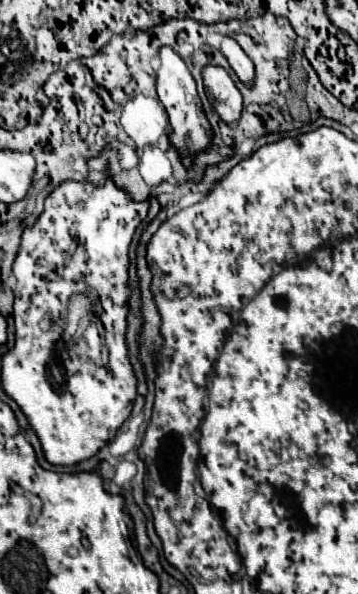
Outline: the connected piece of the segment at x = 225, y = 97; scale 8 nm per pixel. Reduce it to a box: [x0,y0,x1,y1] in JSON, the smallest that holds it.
[204,67,242,125]

